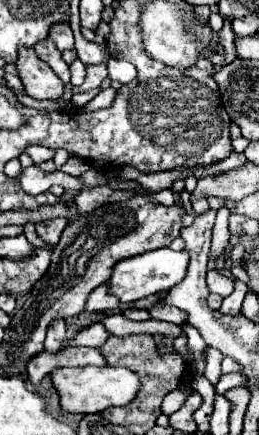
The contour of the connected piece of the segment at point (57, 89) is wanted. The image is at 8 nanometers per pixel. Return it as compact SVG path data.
M30 47L20 49L18 77L24 83L24 89L34 99L60 99L64 93L62 79L50 69L48 63L36 57Z

